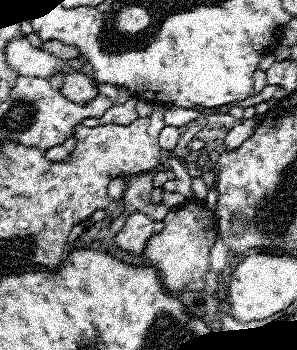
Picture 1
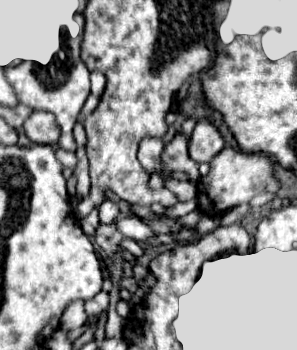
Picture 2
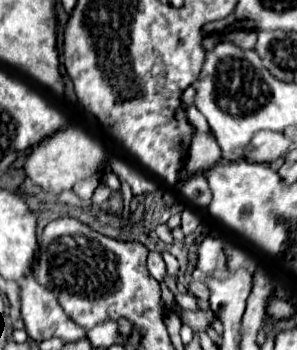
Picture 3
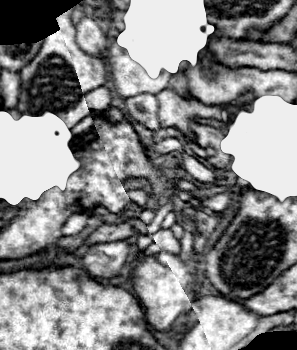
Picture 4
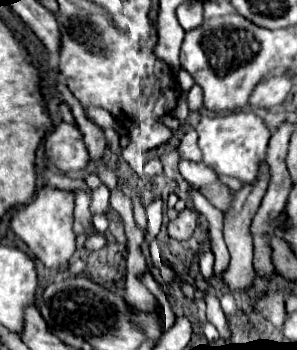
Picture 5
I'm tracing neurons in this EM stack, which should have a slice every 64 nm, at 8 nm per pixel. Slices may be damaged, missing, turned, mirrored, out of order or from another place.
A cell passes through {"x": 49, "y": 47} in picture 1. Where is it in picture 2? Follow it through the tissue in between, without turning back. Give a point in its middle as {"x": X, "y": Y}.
{"x": 6, "y": 137}

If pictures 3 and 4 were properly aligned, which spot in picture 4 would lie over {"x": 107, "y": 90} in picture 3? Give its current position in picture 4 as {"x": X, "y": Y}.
{"x": 44, "y": 211}

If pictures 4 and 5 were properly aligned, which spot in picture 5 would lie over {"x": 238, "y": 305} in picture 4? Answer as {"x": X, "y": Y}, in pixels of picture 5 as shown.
{"x": 34, "y": 310}

